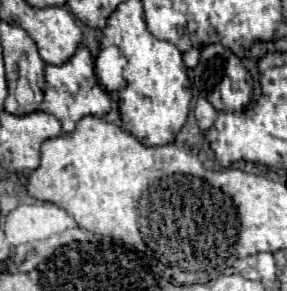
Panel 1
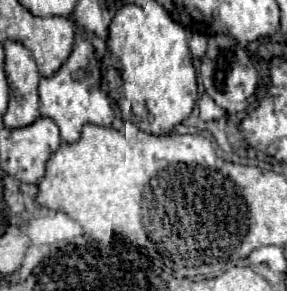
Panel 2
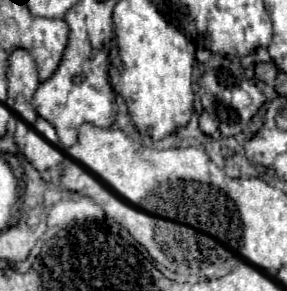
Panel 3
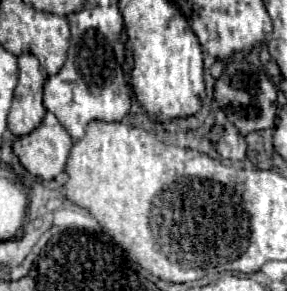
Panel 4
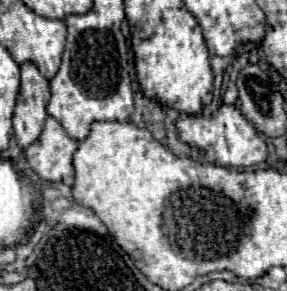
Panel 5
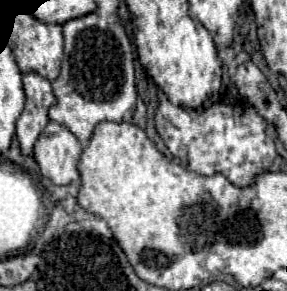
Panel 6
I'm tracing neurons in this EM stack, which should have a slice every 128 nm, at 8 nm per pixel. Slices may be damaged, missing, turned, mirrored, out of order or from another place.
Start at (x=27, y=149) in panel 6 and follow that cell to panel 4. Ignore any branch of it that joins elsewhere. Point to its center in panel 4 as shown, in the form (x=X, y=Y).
(x=26, y=114)

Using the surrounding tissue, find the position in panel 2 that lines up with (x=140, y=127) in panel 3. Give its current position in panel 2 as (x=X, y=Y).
(x=147, y=113)

